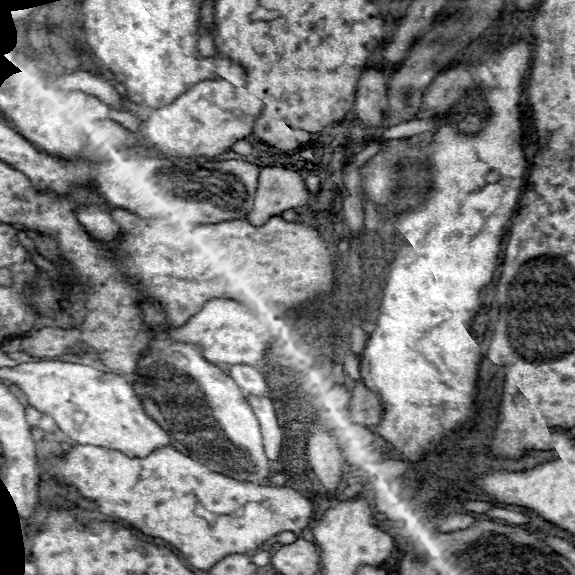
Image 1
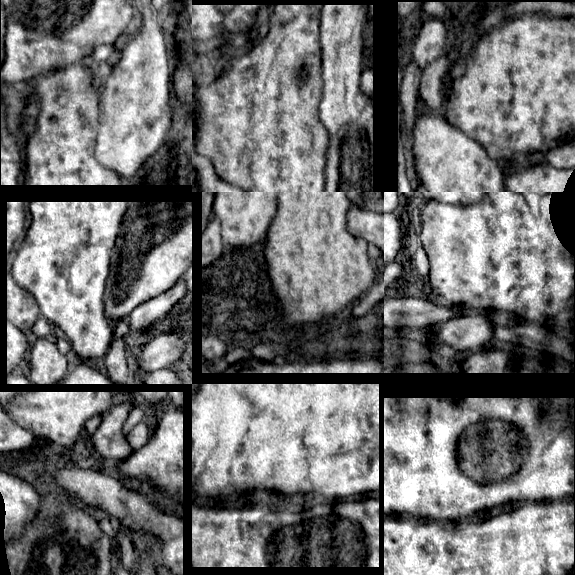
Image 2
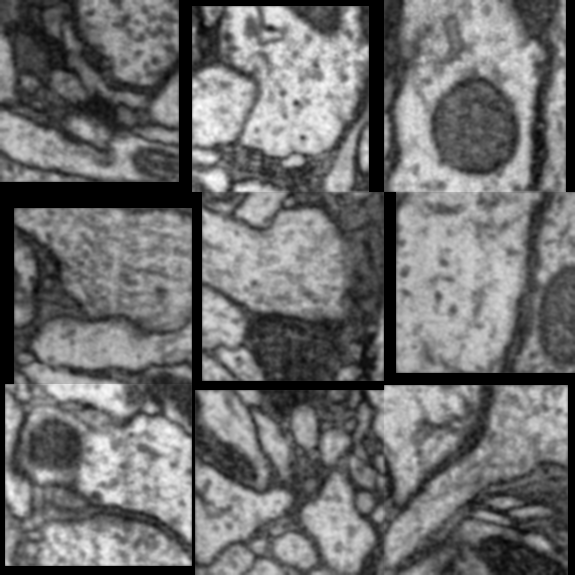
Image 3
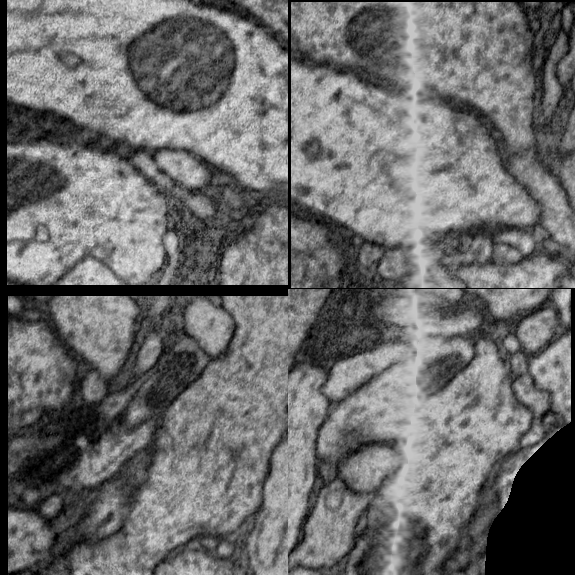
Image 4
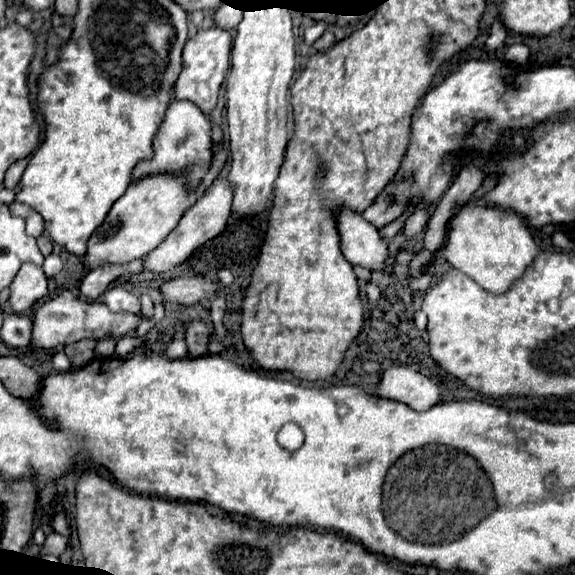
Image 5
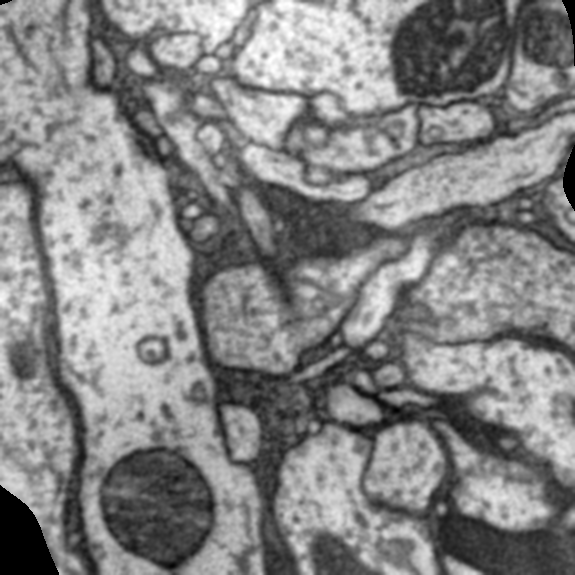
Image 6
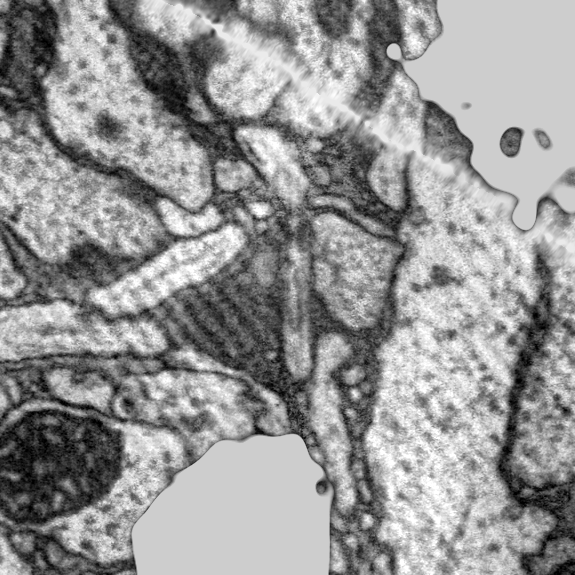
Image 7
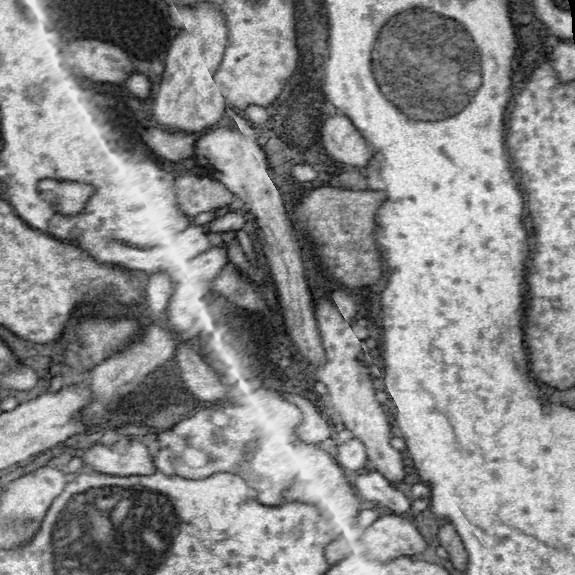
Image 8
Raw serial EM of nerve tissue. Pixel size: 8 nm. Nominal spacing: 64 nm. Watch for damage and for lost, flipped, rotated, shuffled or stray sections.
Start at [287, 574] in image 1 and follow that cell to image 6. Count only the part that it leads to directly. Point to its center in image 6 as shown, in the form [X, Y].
[178, 51]

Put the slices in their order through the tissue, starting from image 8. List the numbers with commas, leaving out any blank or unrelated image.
8, 7, 6, 5, 4, 3, 2, 1

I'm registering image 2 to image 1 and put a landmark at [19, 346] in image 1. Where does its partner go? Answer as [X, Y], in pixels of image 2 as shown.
[174, 18]

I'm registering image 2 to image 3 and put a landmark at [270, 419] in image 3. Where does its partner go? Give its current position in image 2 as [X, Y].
[168, 310]

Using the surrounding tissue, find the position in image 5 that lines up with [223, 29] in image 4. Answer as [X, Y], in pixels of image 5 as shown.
[401, 535]

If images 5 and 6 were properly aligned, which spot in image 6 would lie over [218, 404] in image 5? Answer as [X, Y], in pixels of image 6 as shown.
[153, 271]

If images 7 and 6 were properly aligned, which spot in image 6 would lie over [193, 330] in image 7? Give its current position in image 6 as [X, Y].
[367, 216]

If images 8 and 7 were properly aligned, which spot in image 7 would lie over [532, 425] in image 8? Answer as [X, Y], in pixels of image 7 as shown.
[498, 509]

